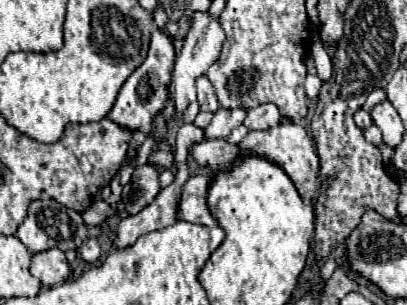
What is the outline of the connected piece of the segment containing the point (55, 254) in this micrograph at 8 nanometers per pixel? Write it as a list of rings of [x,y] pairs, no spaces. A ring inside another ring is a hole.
[[[49,249],[33,255],[31,275],[37,277],[45,287],[63,283],[69,277],[69,265],[67,265],[65,253],[59,249]]]

